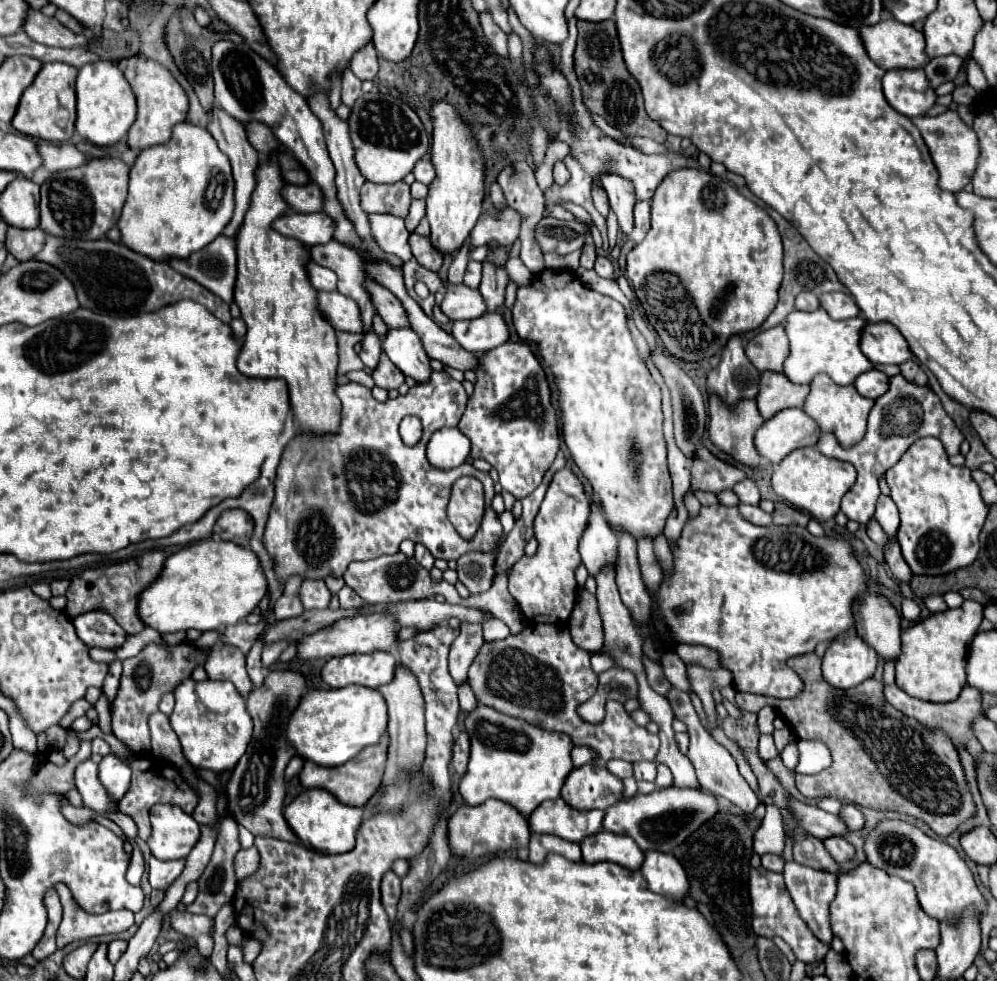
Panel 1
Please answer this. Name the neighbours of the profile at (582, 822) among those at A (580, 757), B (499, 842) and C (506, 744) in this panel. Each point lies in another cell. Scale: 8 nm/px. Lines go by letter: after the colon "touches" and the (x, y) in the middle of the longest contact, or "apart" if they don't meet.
A: apart
B: touches (529, 824)
C: touches (542, 802)

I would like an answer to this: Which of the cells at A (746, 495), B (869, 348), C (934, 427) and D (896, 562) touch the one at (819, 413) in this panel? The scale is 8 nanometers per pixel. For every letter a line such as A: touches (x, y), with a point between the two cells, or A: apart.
A: apart
B: apart
C: touches (858, 440)
D: apart

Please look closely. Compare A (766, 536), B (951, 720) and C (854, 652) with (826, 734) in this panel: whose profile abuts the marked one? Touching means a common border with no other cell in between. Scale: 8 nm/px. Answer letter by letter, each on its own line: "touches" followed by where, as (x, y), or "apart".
A: touches (793, 670)
B: touches (914, 718)
C: touches (837, 687)

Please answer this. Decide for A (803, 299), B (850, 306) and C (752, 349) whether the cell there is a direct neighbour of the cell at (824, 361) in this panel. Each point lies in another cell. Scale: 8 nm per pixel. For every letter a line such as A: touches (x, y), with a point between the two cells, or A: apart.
A: touches (806, 310)
B: touches (837, 319)
C: touches (788, 345)

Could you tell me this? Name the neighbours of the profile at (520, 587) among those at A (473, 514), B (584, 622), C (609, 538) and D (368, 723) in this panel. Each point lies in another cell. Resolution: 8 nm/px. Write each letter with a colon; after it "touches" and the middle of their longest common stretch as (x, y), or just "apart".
A: apart
B: touches (570, 615)
C: touches (583, 533)
D: apart

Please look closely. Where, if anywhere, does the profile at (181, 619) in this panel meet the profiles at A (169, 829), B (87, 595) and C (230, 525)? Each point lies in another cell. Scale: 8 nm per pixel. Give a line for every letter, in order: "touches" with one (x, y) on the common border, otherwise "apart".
A: apart
B: touches (146, 587)
C: touches (231, 542)

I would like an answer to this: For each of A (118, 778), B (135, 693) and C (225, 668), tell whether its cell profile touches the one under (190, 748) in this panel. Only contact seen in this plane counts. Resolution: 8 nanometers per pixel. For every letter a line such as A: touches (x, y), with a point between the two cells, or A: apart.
A: apart
B: touches (178, 683)
C: touches (230, 683)

